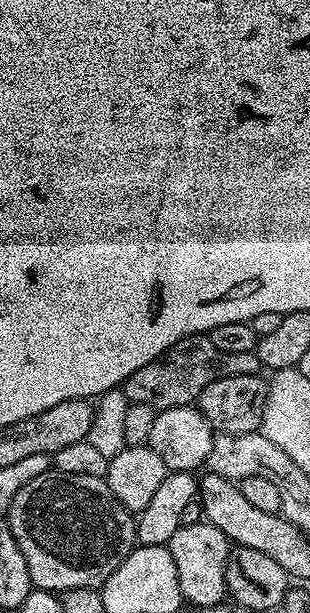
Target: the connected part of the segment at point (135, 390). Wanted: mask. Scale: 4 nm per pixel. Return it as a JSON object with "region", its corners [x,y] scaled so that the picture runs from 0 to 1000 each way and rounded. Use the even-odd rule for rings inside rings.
{"region":[[[668,545],[603,546],[545,569],[526,573],[506,586],[458,595],[394,628],[416,657],[484,661],[497,669],[532,670],[552,664],[600,664],[635,656],[642,643],[665,628],[697,617],[742,615],[755,610],[829,610],[842,604],[823,573],[806,576],[716,576],[677,556]]]}

